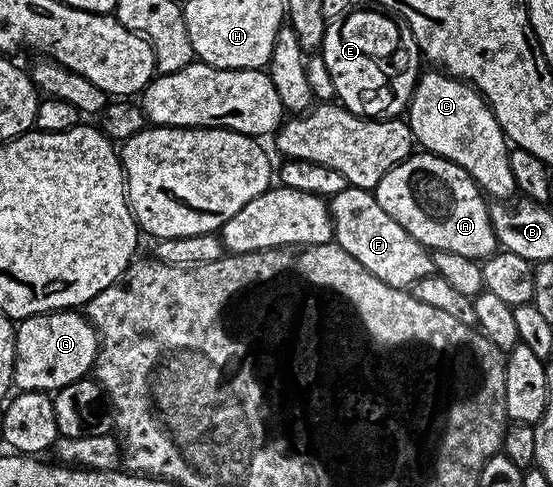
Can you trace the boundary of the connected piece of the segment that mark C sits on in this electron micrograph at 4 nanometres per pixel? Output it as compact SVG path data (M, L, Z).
M441 70L430 71L434 72L423 71L419 75L418 84L414 87L414 93L410 99L408 123L415 141L425 151L431 152L433 156L443 156L456 162L456 166L463 168L487 197L498 202L509 201L516 192L512 178L512 166L510 165L511 145L502 132L500 122L496 122L496 118L489 106L486 105L484 97L475 88L470 87L465 80L457 80L455 76L447 76Z

